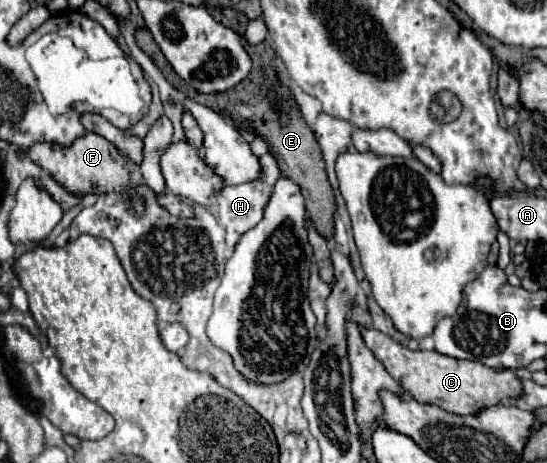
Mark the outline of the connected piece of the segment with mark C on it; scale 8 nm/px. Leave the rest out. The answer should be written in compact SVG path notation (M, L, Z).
M361 327L361 337L373 355L383 363L393 379L419 403L439 405L449 413L467 415L481 407L501 403L505 397L517 397L521 393L521 381L509 369L489 369L477 361L463 361L455 357L441 355L437 351L411 351L403 347L393 337L381 333L379 329Z

